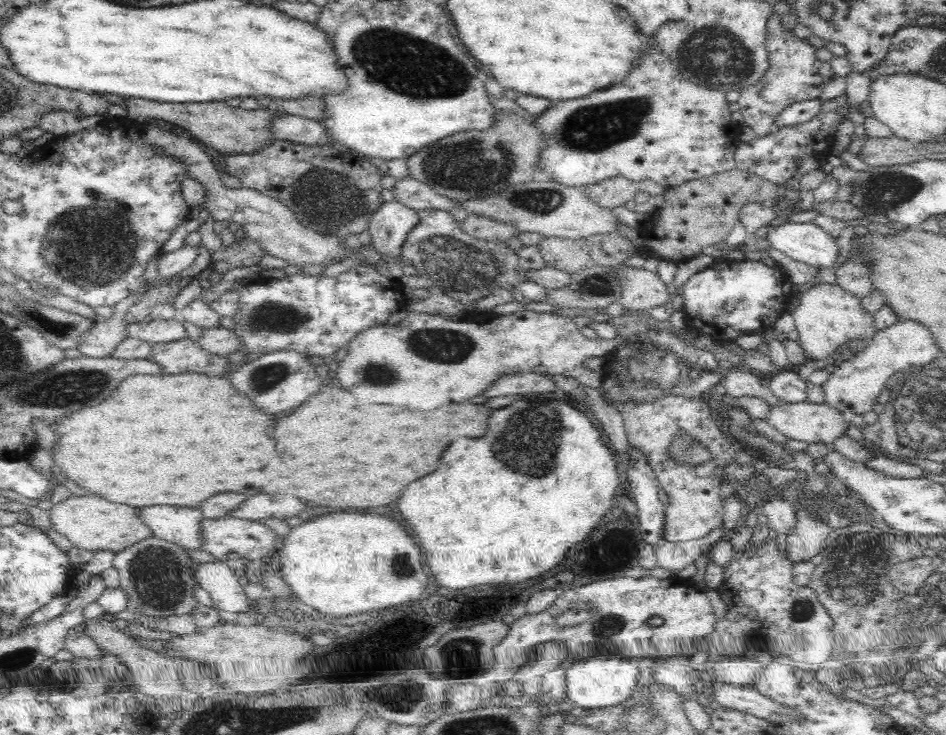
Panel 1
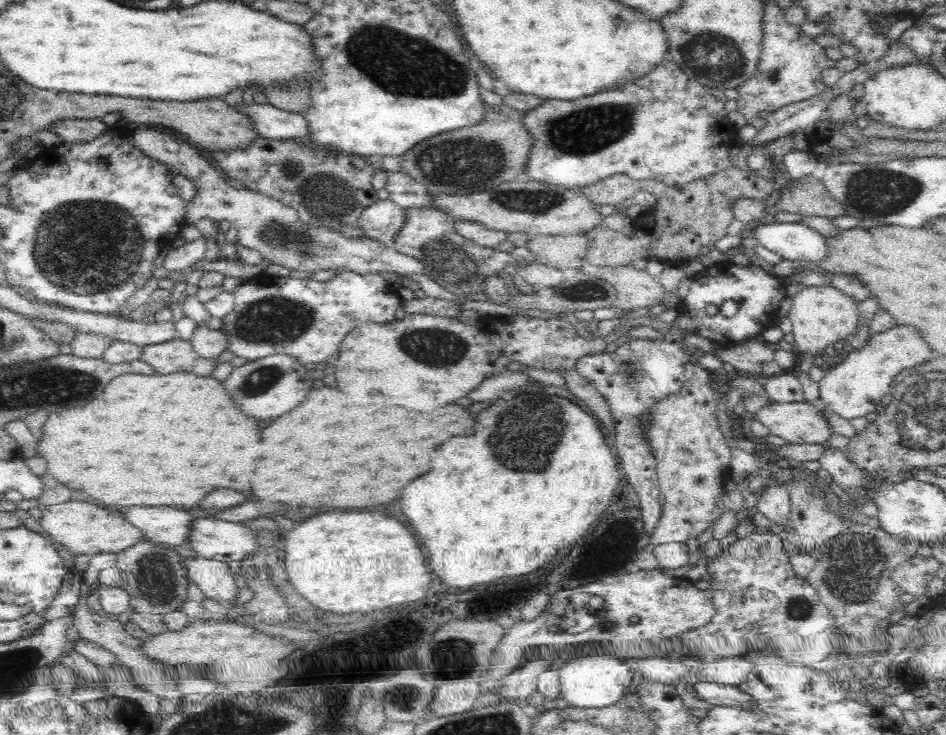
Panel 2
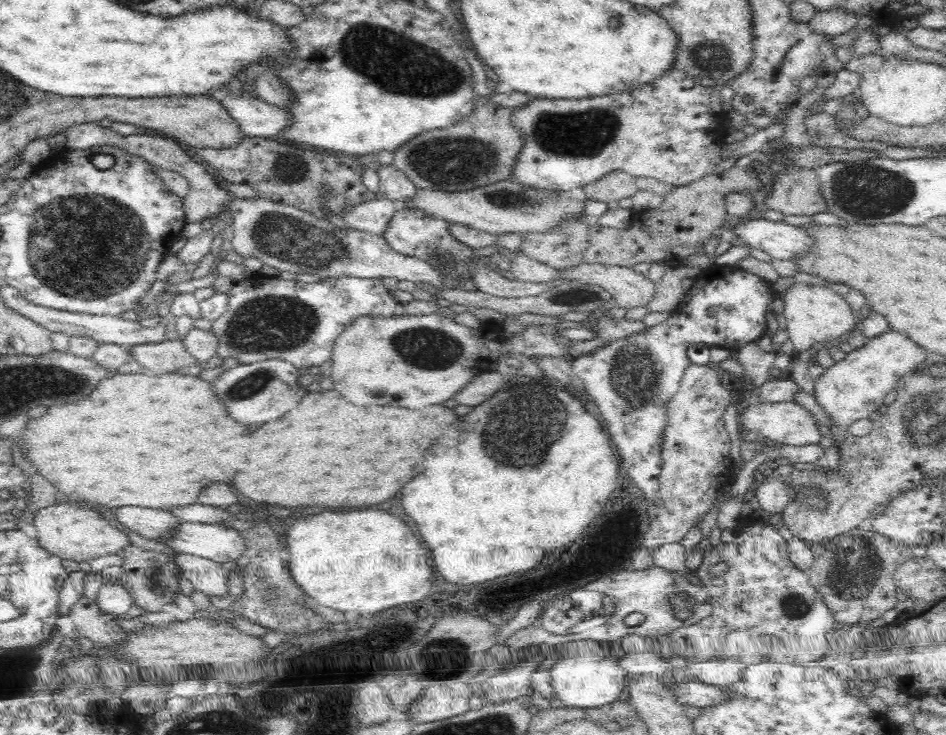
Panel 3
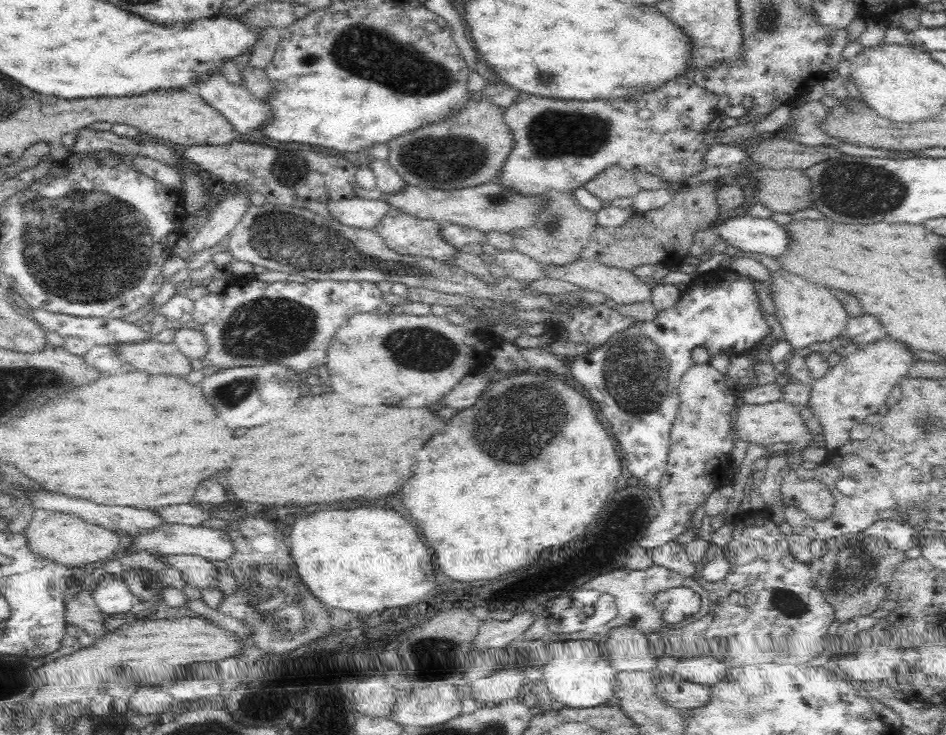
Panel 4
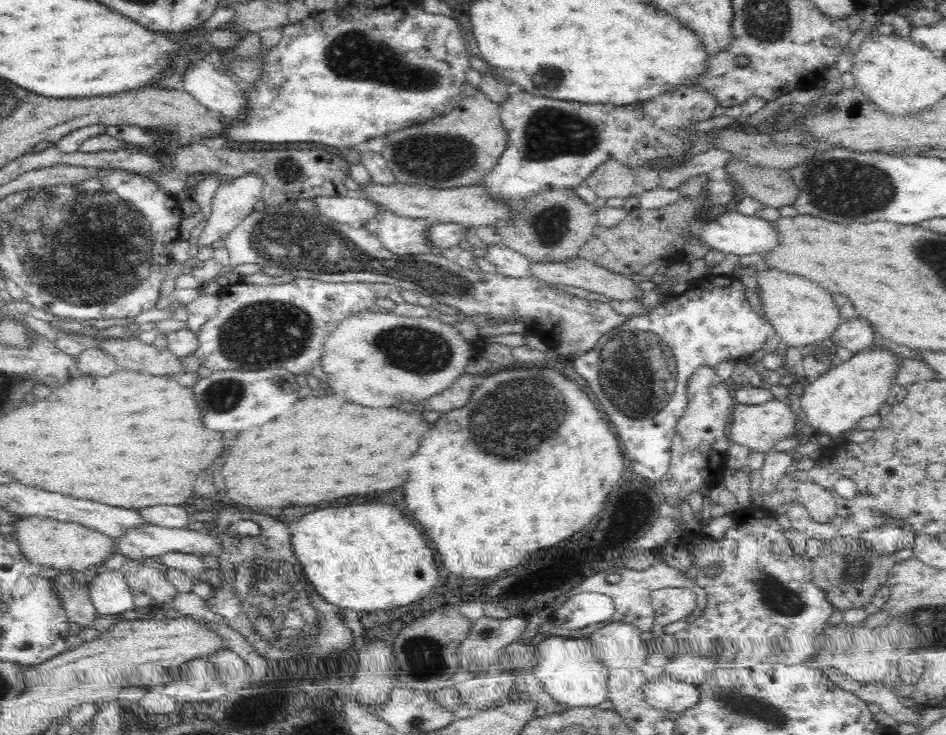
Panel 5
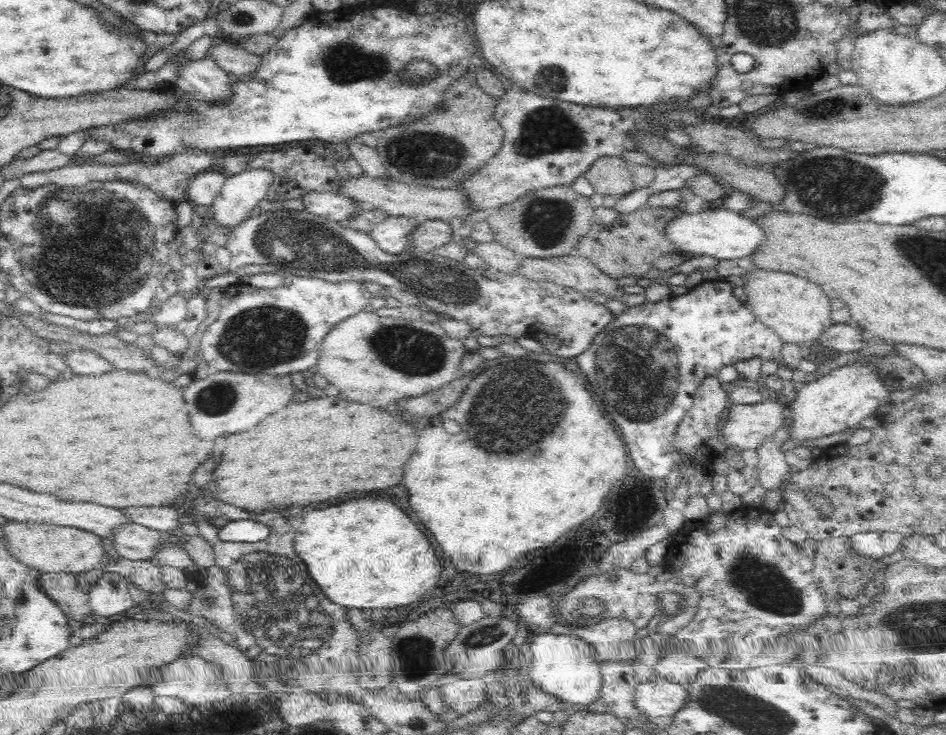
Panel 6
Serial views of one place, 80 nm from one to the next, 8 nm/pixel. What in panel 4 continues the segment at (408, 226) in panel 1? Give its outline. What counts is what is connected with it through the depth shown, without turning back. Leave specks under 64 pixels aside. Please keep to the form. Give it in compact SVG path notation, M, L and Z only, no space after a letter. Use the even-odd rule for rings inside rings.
M354 196L330 200L326 207L330 216L340 224L371 230L390 206L382 198L370 200Z

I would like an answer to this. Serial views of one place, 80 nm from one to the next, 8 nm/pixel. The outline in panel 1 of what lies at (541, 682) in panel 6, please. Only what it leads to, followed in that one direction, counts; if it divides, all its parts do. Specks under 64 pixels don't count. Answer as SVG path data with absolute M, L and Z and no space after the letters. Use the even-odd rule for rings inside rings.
M587 655L566 670L564 681L566 681L566 699L569 699L574 707L608 708L630 698L630 694L638 682L638 669L628 658L619 658L618 660L606 658L604 660L604 658Z

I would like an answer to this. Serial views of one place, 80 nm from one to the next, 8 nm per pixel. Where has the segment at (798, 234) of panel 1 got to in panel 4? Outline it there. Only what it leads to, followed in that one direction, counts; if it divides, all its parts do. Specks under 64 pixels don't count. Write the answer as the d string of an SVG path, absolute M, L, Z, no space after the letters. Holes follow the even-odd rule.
M732 216L713 230L716 231L717 239L722 239L726 246L734 246L741 254L758 252L777 257L785 252L789 243L783 225L761 216Z

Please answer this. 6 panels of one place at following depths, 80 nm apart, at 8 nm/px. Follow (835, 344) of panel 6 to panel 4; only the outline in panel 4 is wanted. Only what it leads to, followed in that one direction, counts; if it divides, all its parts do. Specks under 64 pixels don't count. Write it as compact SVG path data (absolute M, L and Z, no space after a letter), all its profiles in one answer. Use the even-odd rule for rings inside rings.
M864 313L862 316L852 317L846 322L846 328L844 328L844 334L841 337L860 348L868 346L876 340L884 340L886 331L878 319Z

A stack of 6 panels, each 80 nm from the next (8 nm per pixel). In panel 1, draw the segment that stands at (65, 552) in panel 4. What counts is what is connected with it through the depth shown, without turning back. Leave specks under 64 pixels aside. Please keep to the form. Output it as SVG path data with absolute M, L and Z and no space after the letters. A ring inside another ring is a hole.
M87 495L80 498L70 497L48 508L48 521L56 533L65 536L73 547L96 552L111 550L120 552L138 541L152 537L148 526L138 517L137 508L126 504L116 504L96 495Z

